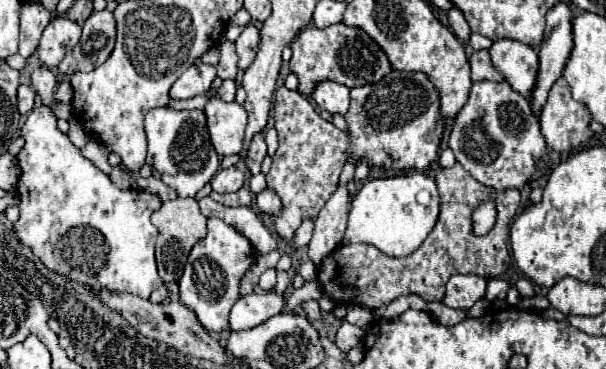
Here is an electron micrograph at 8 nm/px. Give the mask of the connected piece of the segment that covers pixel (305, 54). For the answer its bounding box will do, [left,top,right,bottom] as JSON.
[289,22,391,96]

